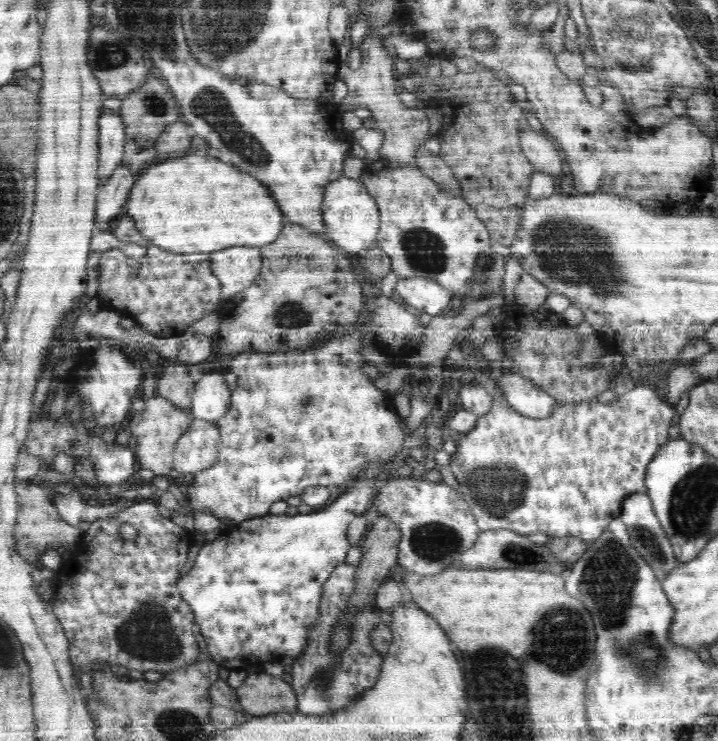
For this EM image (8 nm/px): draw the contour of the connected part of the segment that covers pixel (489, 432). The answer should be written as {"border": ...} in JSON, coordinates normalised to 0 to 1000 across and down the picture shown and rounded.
{"border":[[[887,516],[884,524],[868,532],[858,543],[852,543],[851,545],[838,545],[838,543],[830,540],[791,544],[772,551],[766,556],[766,561],[760,564],[730,561],[716,555],[716,551],[709,548],[705,540],[691,537],[684,552],[675,560],[667,563],[660,579],[649,584],[649,588],[636,596],[638,607],[628,614],[625,633],[635,644],[638,652],[641,652],[641,661],[638,664],[655,683],[669,717],[702,714],[716,717],[726,722],[755,718],[766,726],[799,723],[822,731],[830,729],[847,713],[852,702],[862,698],[866,675],[872,675],[869,669],[877,671],[883,665],[897,664],[903,626],[908,623],[908,618],[914,615],[916,607],[928,596],[933,595],[930,580],[940,572],[942,565],[940,553],[929,545],[919,530],[908,520],[893,516]]]}

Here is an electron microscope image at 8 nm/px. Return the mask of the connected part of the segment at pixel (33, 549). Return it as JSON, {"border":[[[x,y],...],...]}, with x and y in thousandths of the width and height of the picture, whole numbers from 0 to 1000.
{"border":[[[22,648],[21,660],[26,684],[18,721],[21,741],[39,761],[58,768],[56,750],[64,742],[78,741],[88,735],[97,737],[106,734],[116,717],[110,711],[97,709],[97,706],[86,702],[81,687],[78,687],[72,677],[72,671],[63,664],[61,656]]]}

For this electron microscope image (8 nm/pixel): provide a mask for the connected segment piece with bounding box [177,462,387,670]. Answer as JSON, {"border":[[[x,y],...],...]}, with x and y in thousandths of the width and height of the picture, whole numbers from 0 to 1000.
{"border":[[[513,623],[504,641],[481,657],[474,672],[446,691],[373,691],[322,707],[295,731],[284,733],[265,771],[248,781],[247,795],[265,816],[298,892],[319,904],[331,903],[347,895],[369,893],[373,883],[411,889],[429,872],[430,850],[444,830],[450,788],[472,760],[481,758],[489,738],[482,726],[483,713],[493,699],[514,687],[521,675],[519,646],[538,625]]]}

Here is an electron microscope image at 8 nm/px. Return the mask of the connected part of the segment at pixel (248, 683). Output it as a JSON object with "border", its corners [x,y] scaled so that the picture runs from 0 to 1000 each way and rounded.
{"border":[[[370,906],[347,912],[329,931],[329,938],[331,955],[351,966],[409,961],[414,953],[412,934],[407,924],[390,914],[370,910]]]}

